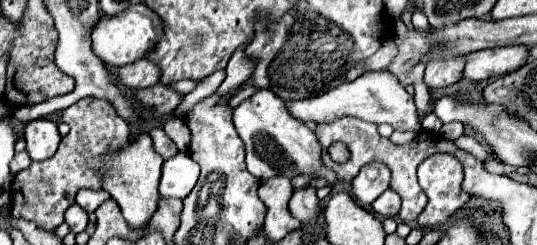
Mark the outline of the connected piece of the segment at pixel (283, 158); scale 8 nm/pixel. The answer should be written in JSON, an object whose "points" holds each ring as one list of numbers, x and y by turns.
{"points":[[257,90,257,94,241,102,233,110,233,122,237,134,241,136,247,148,247,170,255,178,259,180,273,176,295,178,295,174,311,172,311,174,321,174,331,186,337,182,333,172,329,172,321,164,321,146,315,134,303,122,293,118,285,102,279,96,275,96,271,90]]}

